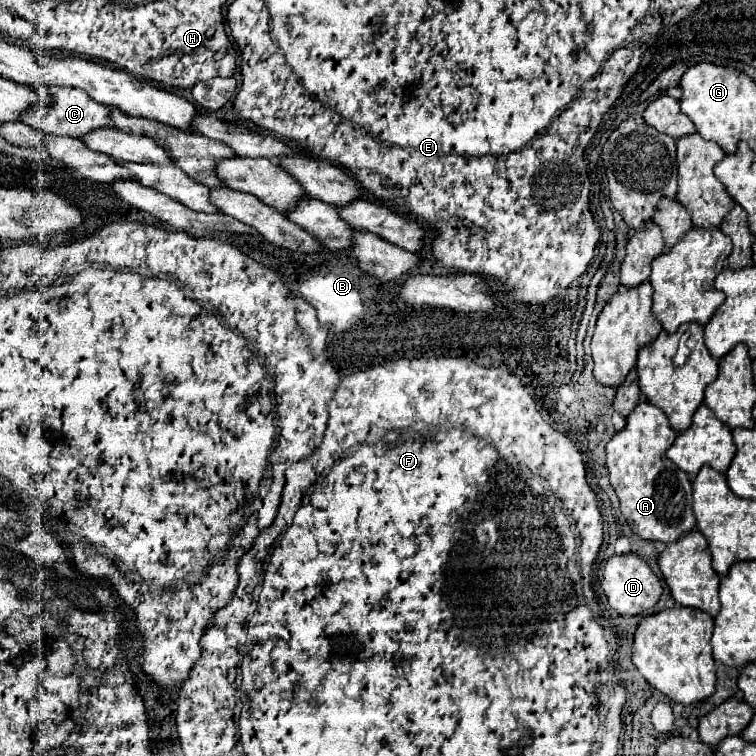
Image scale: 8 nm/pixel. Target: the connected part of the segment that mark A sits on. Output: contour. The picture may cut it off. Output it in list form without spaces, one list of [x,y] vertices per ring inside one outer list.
[[[646,401],[638,403],[634,415],[626,421],[626,427],[616,433],[606,447],[606,467],[610,483],[620,499],[620,511],[632,533],[638,537],[676,543],[682,535],[696,529],[696,517],[692,511],[692,479],[666,457],[666,451],[676,439],[676,431],[668,425],[666,415]]]

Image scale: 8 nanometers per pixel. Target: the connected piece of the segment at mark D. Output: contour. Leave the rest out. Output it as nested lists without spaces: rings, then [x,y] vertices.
[[[628,553],[628,555],[614,555],[606,561],[602,569],[602,583],[600,587],[604,589],[608,603],[620,613],[620,615],[640,615],[646,609],[654,607],[662,595],[662,585],[660,579],[654,575],[654,571],[642,561],[638,555]]]

